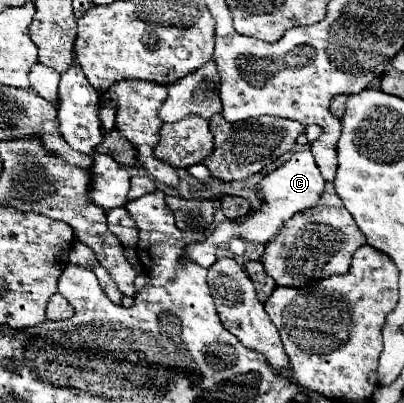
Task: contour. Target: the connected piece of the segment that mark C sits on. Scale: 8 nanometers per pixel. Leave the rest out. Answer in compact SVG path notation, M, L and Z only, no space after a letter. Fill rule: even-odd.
M309 150L293 154L283 166L269 172L259 182L259 190L263 192L263 200L265 200L265 206L259 210L259 214L249 214L241 220L221 222L219 226L215 226L215 230L211 232L211 236L205 242L195 242L195 244L187 246L187 258L201 264L203 268L209 268L217 260L217 256L215 256L217 244L229 242L235 236L241 236L245 242L255 244L255 246L267 244L279 232L279 228L285 220L289 220L297 212L303 212L307 208L311 208L313 204L317 204L317 200L323 194L323 186L325 186L325 180L323 180L323 176L321 176L315 160L313 160L313 154Z

